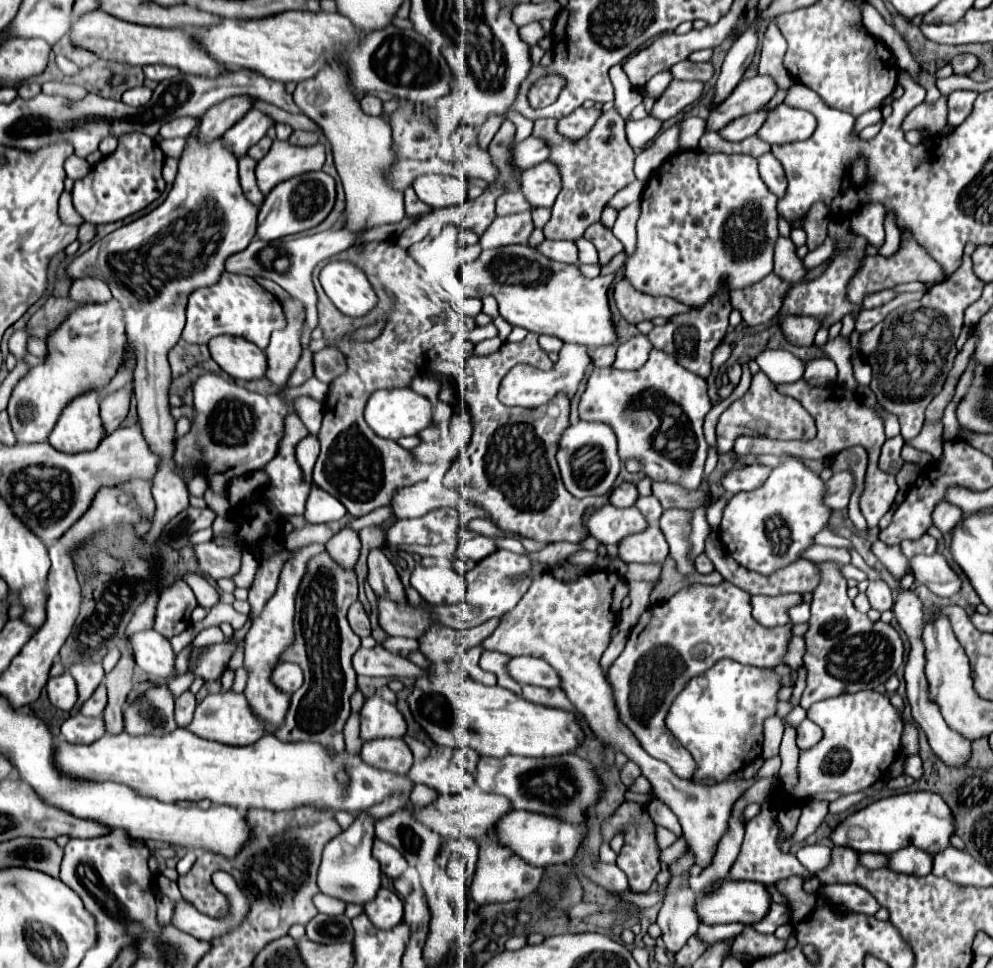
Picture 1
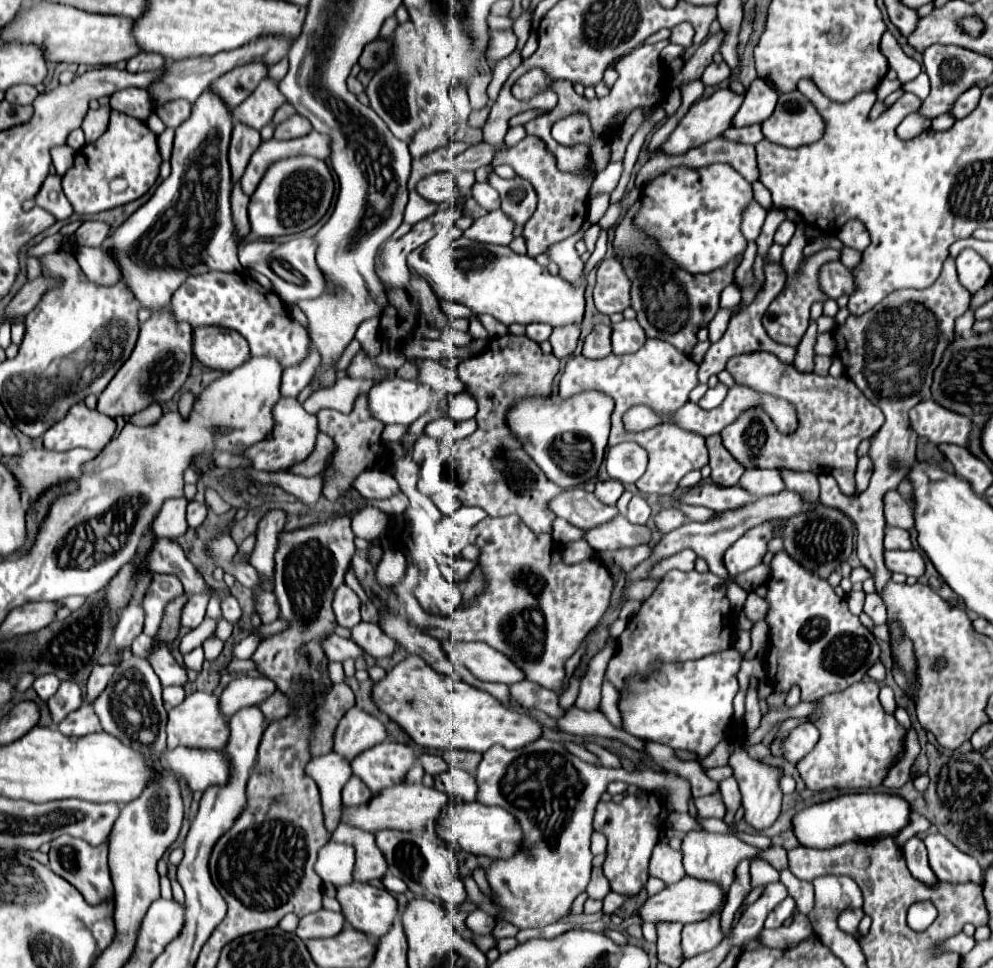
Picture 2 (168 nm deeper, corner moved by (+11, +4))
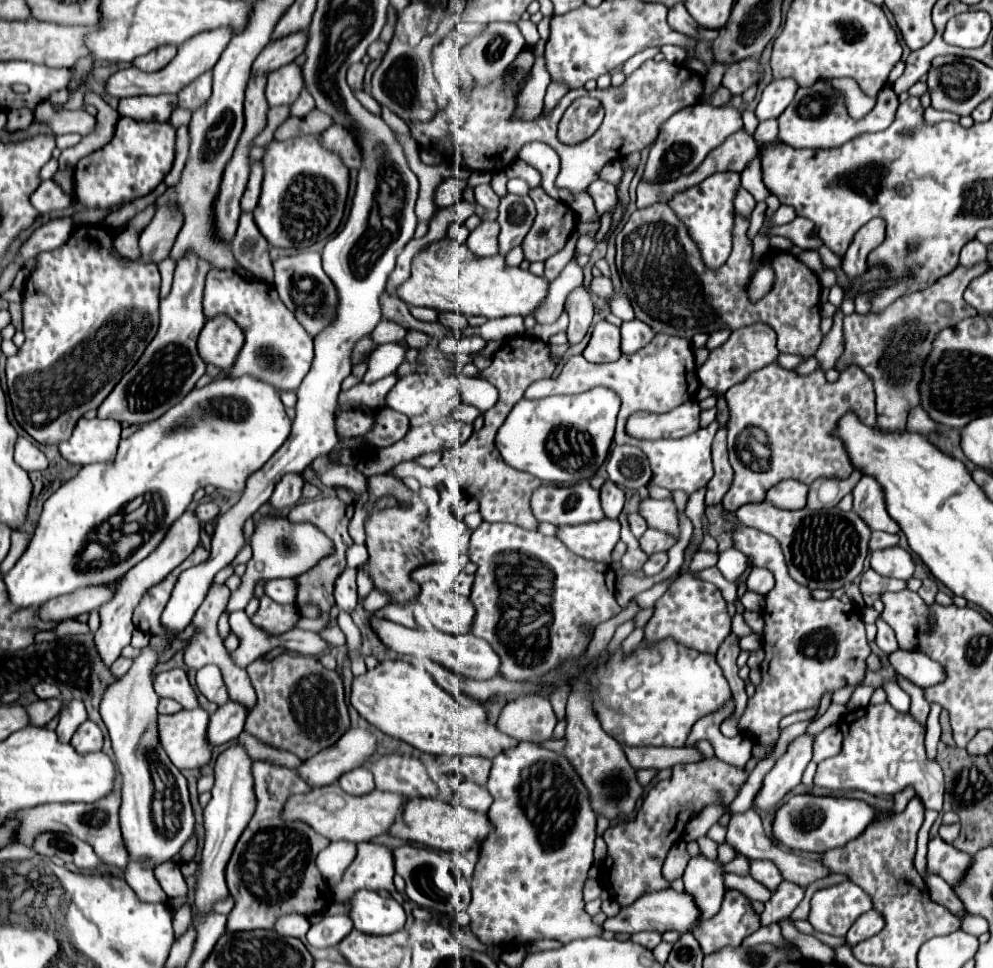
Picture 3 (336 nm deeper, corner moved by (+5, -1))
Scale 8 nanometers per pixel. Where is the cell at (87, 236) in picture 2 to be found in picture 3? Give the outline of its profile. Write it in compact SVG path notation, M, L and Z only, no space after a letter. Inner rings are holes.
M148 205L144 211L140 211L134 219L130 219L124 227L120 227L120 233L116 235L114 243L116 243L116 249L128 257L128 259L138 259L142 253L140 253L140 247L138 247L138 233L150 223L152 215L154 215L154 209L156 205Z

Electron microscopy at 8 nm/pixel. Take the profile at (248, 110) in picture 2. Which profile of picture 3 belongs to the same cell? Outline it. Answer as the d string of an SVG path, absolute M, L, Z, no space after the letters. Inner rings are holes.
M288 63L280 67L278 71L272 71L268 75L268 87L266 87L266 99L268 105L292 105L300 91L304 87L302 67L296 63Z

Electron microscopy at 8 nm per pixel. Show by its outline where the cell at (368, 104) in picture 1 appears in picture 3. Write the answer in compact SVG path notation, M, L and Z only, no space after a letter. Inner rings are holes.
M362 61L350 65L350 69L348 69L348 85L350 85L352 89L362 89L364 71L366 71L366 65L364 65Z

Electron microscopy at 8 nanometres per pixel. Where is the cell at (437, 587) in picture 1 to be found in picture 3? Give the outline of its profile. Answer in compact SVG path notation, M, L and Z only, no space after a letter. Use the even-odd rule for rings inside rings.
M454 591L430 601L426 605L428 619L432 625L444 633L452 635L468 635L472 633L472 623L476 609L468 597L462 597Z

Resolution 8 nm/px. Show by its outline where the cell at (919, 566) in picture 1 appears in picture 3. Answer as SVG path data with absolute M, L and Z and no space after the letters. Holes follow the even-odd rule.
M888 547L882 551L872 551L870 555L872 569L882 577L894 577L908 581L914 573L914 561L908 551L902 547Z

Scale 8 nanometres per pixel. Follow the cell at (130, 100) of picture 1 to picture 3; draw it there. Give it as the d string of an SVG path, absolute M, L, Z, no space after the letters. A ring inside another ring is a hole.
M158 95L158 97L126 97L120 99L118 113L136 121L166 121L170 113L178 107L178 95Z

